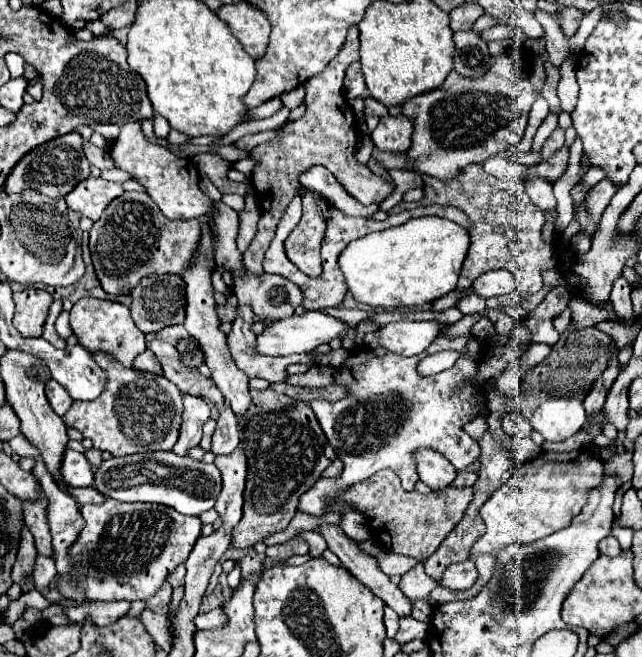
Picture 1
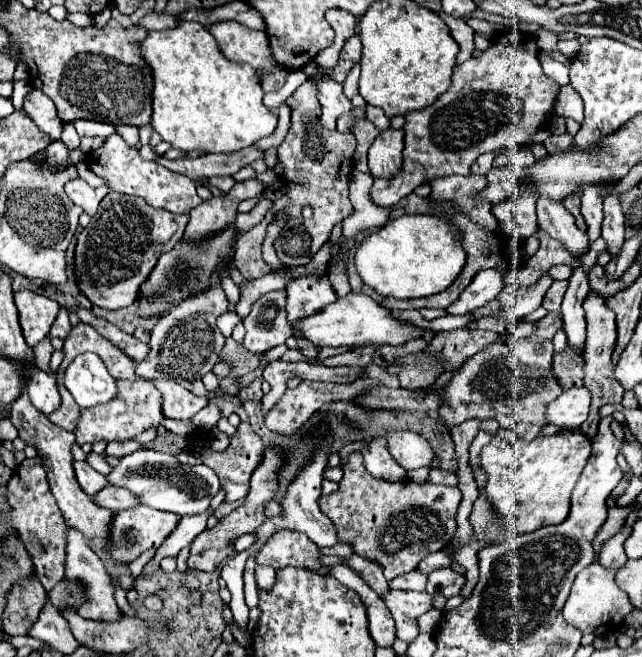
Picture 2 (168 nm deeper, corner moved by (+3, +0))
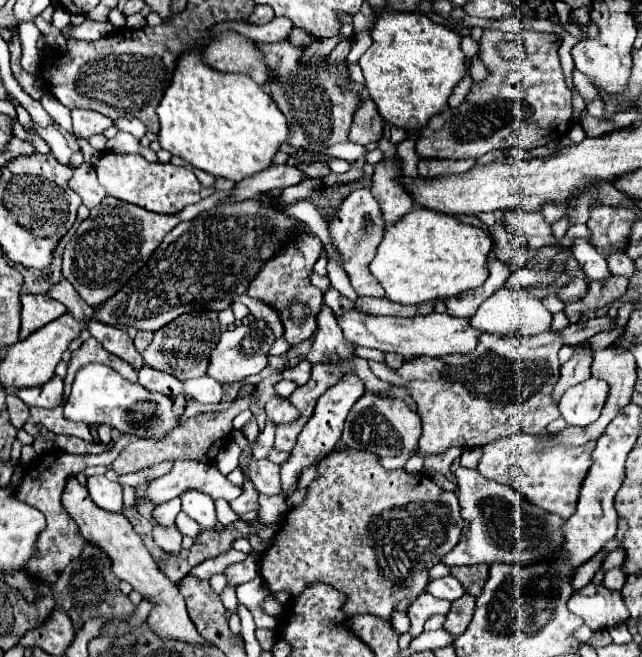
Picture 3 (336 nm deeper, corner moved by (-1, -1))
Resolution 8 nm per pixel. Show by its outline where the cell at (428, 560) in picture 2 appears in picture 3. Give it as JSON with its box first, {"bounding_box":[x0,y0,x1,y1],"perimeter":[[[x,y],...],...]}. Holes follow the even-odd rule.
{"bounding_box":[442,466,564,566],"perimeter":[[[460,466],[454,476],[458,478],[458,500],[464,518],[464,530],[458,546],[454,546],[454,550],[442,560],[446,566],[482,562],[530,566],[534,562],[548,560],[554,556],[554,552],[558,552],[564,542],[564,518],[554,512],[546,512],[538,506],[532,506],[518,490],[486,480],[478,474],[478,470]]]}

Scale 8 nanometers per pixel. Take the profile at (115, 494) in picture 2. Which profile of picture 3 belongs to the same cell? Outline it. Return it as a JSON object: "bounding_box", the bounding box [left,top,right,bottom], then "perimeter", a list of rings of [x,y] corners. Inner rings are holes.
{"bounding_box":[148,460,242,504],"perimeter":[[[176,460],[168,474],[150,482],[148,498],[164,504],[186,490],[200,490],[212,500],[224,498],[226,502],[232,502],[242,494],[242,488],[222,476],[214,464]]]}

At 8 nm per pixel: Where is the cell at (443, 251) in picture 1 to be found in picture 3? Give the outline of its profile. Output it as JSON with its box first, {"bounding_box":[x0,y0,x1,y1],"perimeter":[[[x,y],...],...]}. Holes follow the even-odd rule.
{"bounding_box":[370,208,492,304],"perimeter":[[[418,208],[408,212],[400,222],[388,224],[384,240],[378,246],[378,254],[370,264],[372,274],[386,290],[386,298],[398,304],[420,304],[436,298],[452,298],[466,290],[482,286],[488,276],[488,254],[492,250],[492,238],[486,230],[460,222],[456,216],[446,216],[434,210]]]}

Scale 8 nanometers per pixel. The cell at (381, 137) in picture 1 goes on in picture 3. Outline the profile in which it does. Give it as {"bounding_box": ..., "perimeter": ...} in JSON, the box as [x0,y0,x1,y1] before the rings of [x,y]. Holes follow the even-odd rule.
{"bounding_box":[372,158,414,224],"perimeter":[[[392,158],[392,160],[382,160],[376,166],[372,176],[372,182],[374,182],[372,196],[378,200],[382,216],[388,224],[402,220],[414,206],[414,200],[410,198],[410,194],[406,194],[406,190],[402,190],[402,186],[394,182],[398,174],[402,174],[400,164],[396,162],[396,158]]]}

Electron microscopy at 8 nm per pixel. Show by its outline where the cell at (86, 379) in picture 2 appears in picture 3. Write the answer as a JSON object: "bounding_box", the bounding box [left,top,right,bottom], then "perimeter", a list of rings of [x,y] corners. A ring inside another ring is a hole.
{"bounding_box":[64,364,180,440],"perimeter":[[[104,364],[84,366],[72,384],[72,392],[64,404],[64,418],[84,422],[88,426],[108,424],[122,434],[136,434],[148,440],[160,440],[180,426],[180,416],[172,412],[174,398],[162,392],[150,392],[138,382],[122,378],[116,370]]]}

